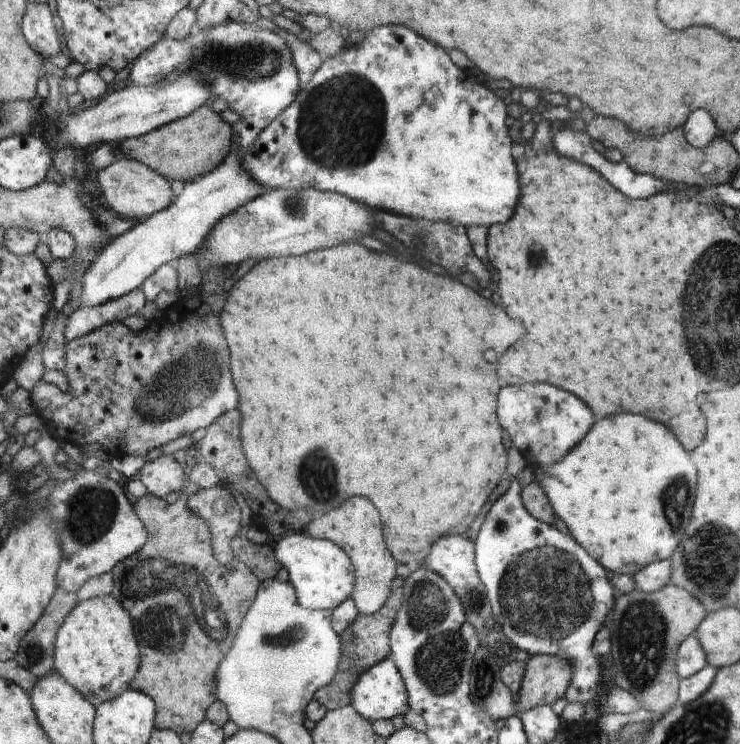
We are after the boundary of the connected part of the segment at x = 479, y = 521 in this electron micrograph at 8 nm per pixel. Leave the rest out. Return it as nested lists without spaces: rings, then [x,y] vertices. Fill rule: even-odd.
[[[508,478],[500,480],[498,486],[494,488],[494,492],[490,494],[490,498],[486,500],[486,504],[482,506],[480,513],[476,516],[474,523],[460,535],[451,535],[450,537],[443,537],[432,546],[431,554],[425,562],[420,563],[421,567],[427,567],[428,569],[436,572],[457,592],[457,595],[461,598],[461,602],[465,608],[466,614],[468,614],[469,622],[473,626],[484,628],[487,623],[487,618],[490,618],[493,613],[491,612],[491,605],[486,597],[486,592],[480,576],[477,574],[476,566],[476,541],[477,535],[481,531],[481,525],[484,523],[490,508],[494,502],[497,502],[508,491]]]

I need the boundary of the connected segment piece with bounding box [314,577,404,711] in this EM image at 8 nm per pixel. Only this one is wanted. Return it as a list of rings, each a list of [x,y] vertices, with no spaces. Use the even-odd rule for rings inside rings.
[[[399,577],[398,582],[394,582],[394,598],[390,598],[390,602],[386,602],[386,606],[382,606],[382,610],[378,614],[358,614],[352,624],[339,634],[341,658],[336,675],[334,676],[333,682],[330,682],[330,685],[320,689],[318,695],[314,698],[327,711],[337,710],[350,705],[352,702],[352,691],[354,690],[354,686],[357,685],[360,676],[372,668],[372,666],[378,664],[378,662],[385,660],[392,653],[389,635],[393,627],[395,615],[401,609],[403,580],[402,577]]]

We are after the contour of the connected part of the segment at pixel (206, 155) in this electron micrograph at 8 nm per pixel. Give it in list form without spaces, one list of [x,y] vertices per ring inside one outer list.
[[[207,104],[189,116],[163,125],[142,137],[122,141],[119,148],[124,157],[150,166],[151,170],[162,174],[178,187],[217,169],[228,156],[232,144],[233,127]]]

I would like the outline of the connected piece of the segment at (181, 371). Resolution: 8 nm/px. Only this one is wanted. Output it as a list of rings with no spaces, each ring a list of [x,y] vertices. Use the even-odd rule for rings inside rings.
[[[211,267],[207,271],[204,271],[200,284],[204,289],[200,292],[200,296],[194,296],[190,302],[176,302],[176,304],[166,308],[162,316],[157,317],[148,326],[141,328],[139,331],[132,331],[124,323],[112,322],[110,325],[105,325],[100,329],[94,330],[93,333],[89,333],[85,337],[79,337],[77,340],[66,342],[66,366],[64,366],[63,370],[64,375],[68,379],[66,392],[62,390],[42,390],[41,381],[35,387],[32,397],[34,406],[42,418],[48,434],[56,442],[60,440],[60,442],[65,443],[68,440],[74,442],[74,434],[76,434],[76,444],[78,446],[94,444],[96,442],[96,446],[100,446],[107,454],[110,454],[111,458],[123,458],[124,456],[146,457],[148,450],[160,448],[162,444],[166,444],[170,440],[176,440],[178,436],[192,435],[192,432],[198,430],[198,428],[209,428],[222,414],[234,410],[238,406],[238,392],[236,392],[236,388],[232,384],[232,378],[230,378],[228,346],[226,346],[226,340],[224,340],[224,334],[222,334],[222,326],[220,326],[222,306],[226,302],[226,296],[224,296],[221,289],[222,279],[224,277],[227,278],[227,276],[228,274],[222,272],[218,267]]]

